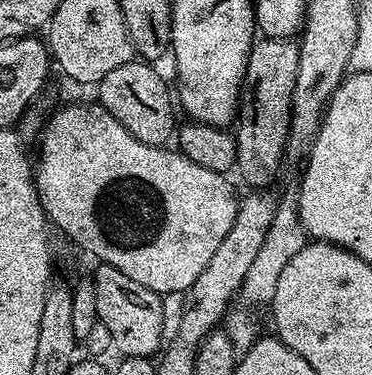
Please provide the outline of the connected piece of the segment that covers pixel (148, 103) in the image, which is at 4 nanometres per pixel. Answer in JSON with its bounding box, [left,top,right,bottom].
[97,61,176,147]

